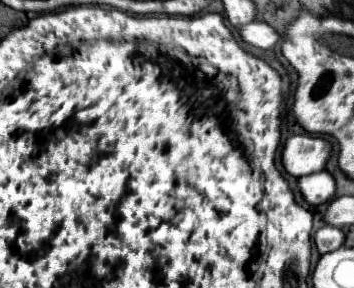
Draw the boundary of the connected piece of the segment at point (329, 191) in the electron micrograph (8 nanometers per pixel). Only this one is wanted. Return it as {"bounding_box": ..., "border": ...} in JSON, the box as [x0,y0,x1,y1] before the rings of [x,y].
{"bounding_box":[297,172,335,206],"border":[[[317,172],[317,174],[307,174],[297,180],[297,188],[303,196],[303,200],[311,206],[321,206],[335,198],[335,180],[329,172]]]}

